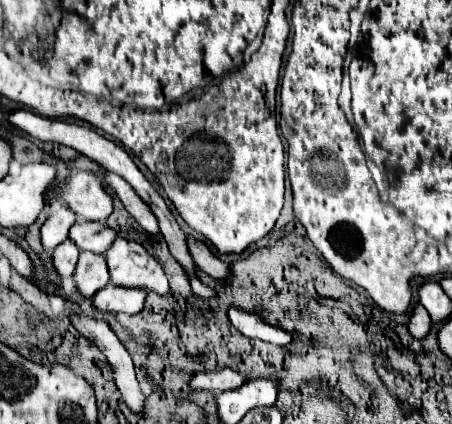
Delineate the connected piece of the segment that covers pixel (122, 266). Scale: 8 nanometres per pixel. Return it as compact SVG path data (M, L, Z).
M116 238L106 252L106 264L114 286L142 288L160 296L170 288L162 266L136 242Z

